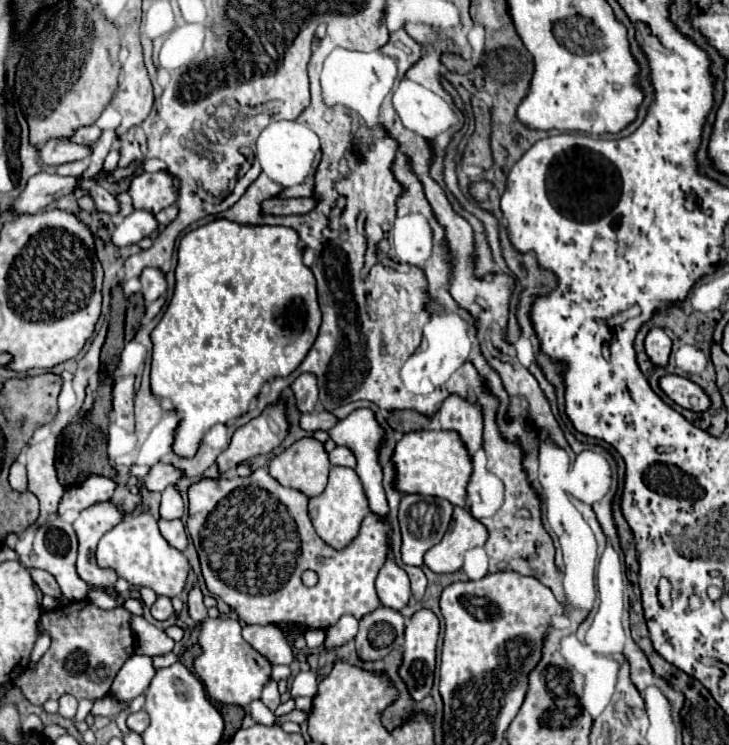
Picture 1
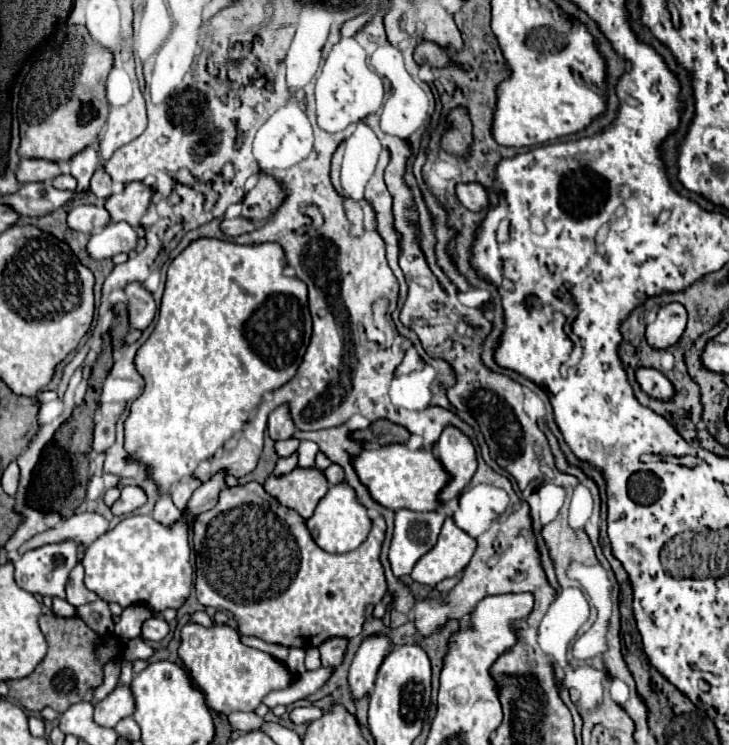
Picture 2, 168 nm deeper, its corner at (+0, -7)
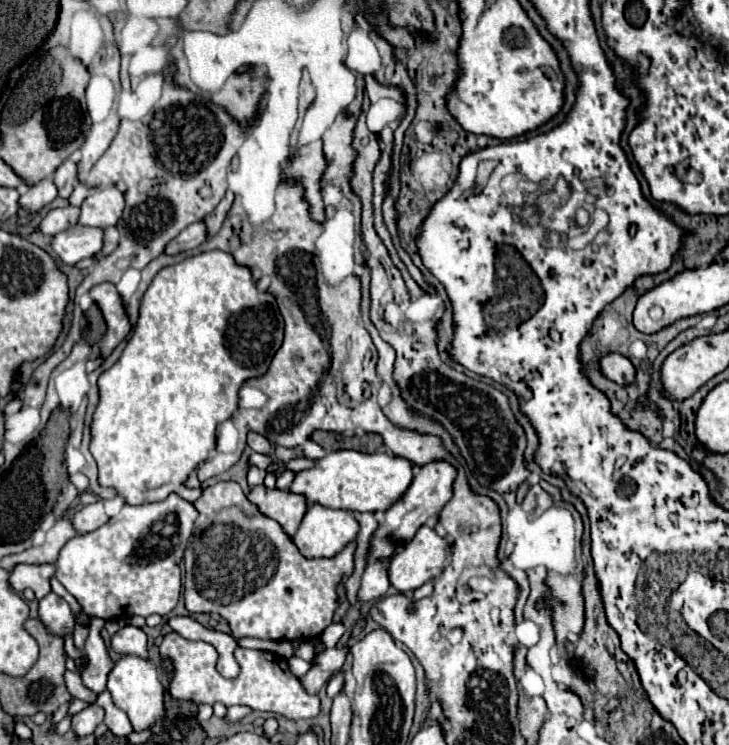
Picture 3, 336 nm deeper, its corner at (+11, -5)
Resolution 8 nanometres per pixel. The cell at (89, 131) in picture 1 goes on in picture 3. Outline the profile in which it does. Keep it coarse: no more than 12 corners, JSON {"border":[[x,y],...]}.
{"border":[[66,160],[54,172],[58,196],[68,198],[78,182],[78,164]]}

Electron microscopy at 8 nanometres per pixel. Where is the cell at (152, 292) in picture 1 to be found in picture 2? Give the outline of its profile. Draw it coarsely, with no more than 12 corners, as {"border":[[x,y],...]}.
{"border":[[139,282],[125,286],[129,326],[145,330],[155,302]]}

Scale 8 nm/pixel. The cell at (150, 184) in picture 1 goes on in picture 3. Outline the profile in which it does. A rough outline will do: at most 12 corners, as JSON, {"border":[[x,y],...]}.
{"border":[[96,188],[82,202],[80,224],[116,226],[124,194]]}

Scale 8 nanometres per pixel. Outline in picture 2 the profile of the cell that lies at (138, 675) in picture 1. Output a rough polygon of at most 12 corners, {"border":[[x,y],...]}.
{"border":[[117,686],[105,700],[95,704],[93,720],[113,728],[135,710],[127,686]]}

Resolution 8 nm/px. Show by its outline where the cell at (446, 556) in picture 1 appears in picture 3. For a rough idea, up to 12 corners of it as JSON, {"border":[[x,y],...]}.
{"border":[[422,526],[392,556],[390,582],[416,590],[442,574],[450,546]]}

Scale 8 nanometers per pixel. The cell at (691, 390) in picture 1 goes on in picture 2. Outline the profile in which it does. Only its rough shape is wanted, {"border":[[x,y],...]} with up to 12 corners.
{"border":[[639,368],[635,380],[653,398],[675,394],[659,370]]}

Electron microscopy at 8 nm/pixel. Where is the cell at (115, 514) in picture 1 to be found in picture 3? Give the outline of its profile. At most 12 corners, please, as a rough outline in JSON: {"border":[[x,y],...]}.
{"border":[[54,592],[40,600],[38,614],[56,636],[74,630],[68,602]]}

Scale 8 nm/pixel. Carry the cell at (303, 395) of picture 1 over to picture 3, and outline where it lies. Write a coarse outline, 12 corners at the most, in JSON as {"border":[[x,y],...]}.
{"border":[[248,432],[248,446],[266,454],[272,444],[258,432]]}

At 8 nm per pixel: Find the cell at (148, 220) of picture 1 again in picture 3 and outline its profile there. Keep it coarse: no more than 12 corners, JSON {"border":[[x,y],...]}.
{"border":[[76,224],[54,236],[64,264],[92,258],[104,230]]}

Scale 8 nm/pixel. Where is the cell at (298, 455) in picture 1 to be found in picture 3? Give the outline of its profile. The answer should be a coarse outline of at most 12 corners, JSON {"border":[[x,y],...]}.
{"border":[[254,486],[248,500],[296,534],[308,508],[304,494]]}

